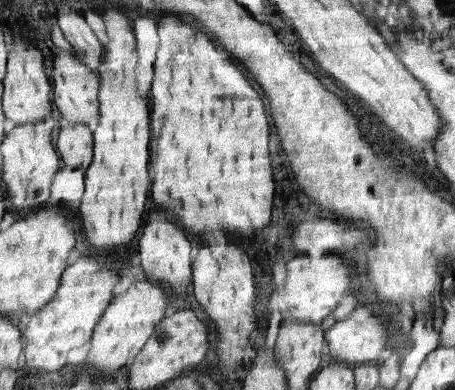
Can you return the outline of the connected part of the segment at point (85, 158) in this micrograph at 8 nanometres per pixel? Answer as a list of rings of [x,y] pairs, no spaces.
[[[65,122],[58,134],[57,145],[64,162],[72,168],[89,168],[95,155],[94,125]]]

